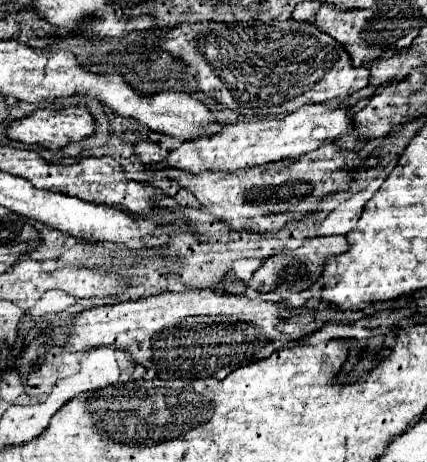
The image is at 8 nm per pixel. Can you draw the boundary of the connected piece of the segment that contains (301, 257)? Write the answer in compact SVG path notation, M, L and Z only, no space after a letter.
M320 236L320 238L312 238L312 240L304 242L296 250L288 250L288 252L274 254L274 256L266 258L264 264L252 274L252 278L246 284L246 288L252 290L262 300L282 302L290 294L296 294L296 292L302 292L302 290L310 288L320 278L324 260L328 256L332 256L332 254L342 254L346 250L348 250L348 242L346 242L344 236Z

